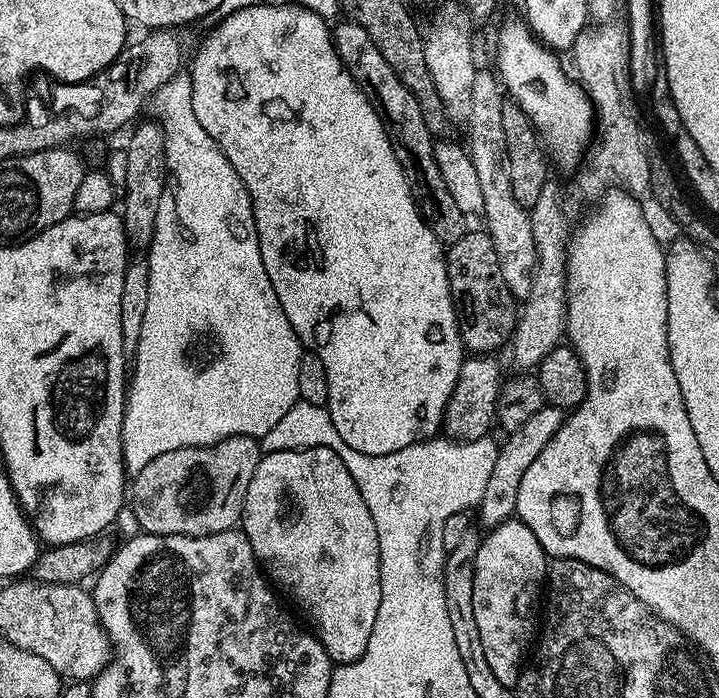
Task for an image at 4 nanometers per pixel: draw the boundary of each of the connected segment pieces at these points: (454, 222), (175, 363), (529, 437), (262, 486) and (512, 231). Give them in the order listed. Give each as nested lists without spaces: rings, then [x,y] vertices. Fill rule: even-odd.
[[[345,19],[343,23],[334,28],[336,53],[356,85],[364,91],[366,98],[380,115],[390,138],[390,146],[404,171],[404,179],[412,188],[412,197],[416,209],[420,211],[420,217],[427,222],[441,245],[451,246],[470,231],[470,220],[462,210],[458,210],[450,190],[446,190],[446,182],[442,182],[442,170],[438,170],[436,161],[436,144],[431,130],[426,126],[426,118],[422,118],[422,106],[418,106],[418,98],[410,94],[402,78],[394,74],[390,62],[382,58],[382,50],[374,46],[366,30],[362,30],[362,26],[350,19]]]
[[[177,74],[170,78],[170,82],[163,84],[151,97],[150,104],[156,107],[155,119],[164,129],[167,180],[158,202],[156,229],[146,256],[149,297],[138,350],[134,354],[136,365],[132,368],[132,376],[130,368],[124,401],[124,470],[132,478],[142,466],[154,462],[158,454],[170,450],[203,448],[205,444],[217,444],[231,436],[262,437],[300,400],[300,339],[290,326],[290,318],[286,318],[286,310],[282,310],[282,302],[278,302],[278,294],[274,294],[274,286],[270,286],[266,266],[262,266],[250,194],[234,166],[230,166],[226,154],[222,154],[214,138],[206,134],[202,122],[194,115],[191,75]],[[203,332],[209,332],[216,339],[220,353],[213,364],[205,366],[204,372],[195,372],[184,365],[184,355]]]
[[[546,404],[530,416],[520,429],[507,435],[508,439],[497,449],[494,468],[490,478],[487,479],[486,491],[478,505],[480,520],[487,529],[493,529],[502,521],[511,519],[515,515],[517,496],[521,490],[522,477],[526,474],[527,467],[534,462],[535,458],[545,449],[546,443],[557,433],[566,419],[565,411],[561,408]]]
[[[305,446],[294,452],[270,452],[261,455],[258,470],[254,470],[254,478],[250,478],[250,490],[246,490],[242,513],[242,531],[246,534],[267,579],[281,593],[283,593],[282,591],[289,592],[296,599],[297,606],[304,611],[305,618],[313,624],[311,627],[314,629],[314,635],[326,650],[333,665],[349,664],[362,658],[362,654],[366,650],[366,642],[370,642],[370,630],[374,630],[374,618],[378,618],[378,602],[382,602],[380,551],[378,550],[378,530],[374,526],[374,518],[370,518],[370,510],[366,506],[366,502],[350,474],[350,470],[346,470],[346,462],[342,462],[342,458],[338,458],[338,454],[334,450],[311,446]]]
[[[496,178],[496,188],[488,188],[488,196],[483,198],[483,208],[486,231],[495,244],[507,289],[517,300],[525,300],[532,290],[538,265],[531,215],[514,198],[510,178]]]

